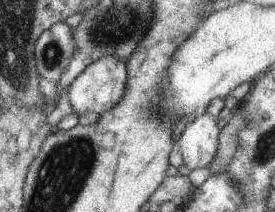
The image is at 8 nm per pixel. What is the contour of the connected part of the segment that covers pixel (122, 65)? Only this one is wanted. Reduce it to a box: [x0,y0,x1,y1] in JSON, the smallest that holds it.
[69,56,127,115]

